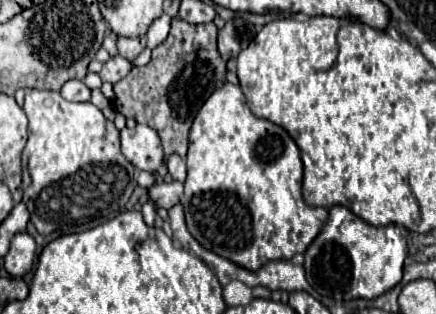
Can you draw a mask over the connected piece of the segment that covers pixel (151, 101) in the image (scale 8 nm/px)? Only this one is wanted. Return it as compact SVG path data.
M180 18L172 20L166 42L152 50L152 60L114 84L114 108L124 118L134 118L138 124L154 128L162 140L164 162L172 154L186 156L188 132L196 112L208 96L226 82L226 62L216 48L218 28L214 24L186 24Z

